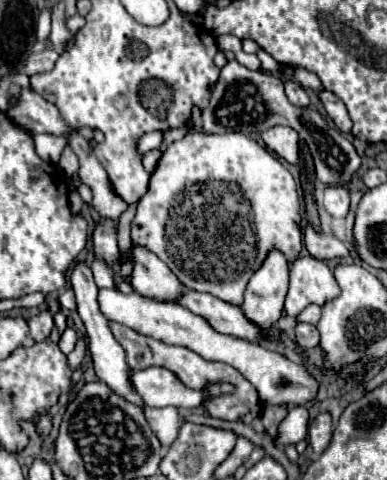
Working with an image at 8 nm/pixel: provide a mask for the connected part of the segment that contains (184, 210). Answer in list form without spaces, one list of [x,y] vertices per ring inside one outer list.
[[[190,130],[182,140],[172,142],[164,150],[150,176],[148,192],[138,200],[130,234],[134,244],[154,252],[190,290],[208,292],[240,306],[248,278],[260,268],[260,262],[264,262],[272,246],[290,260],[298,258],[302,250],[298,210],[300,200],[290,170],[254,138],[240,132],[204,134]]]

